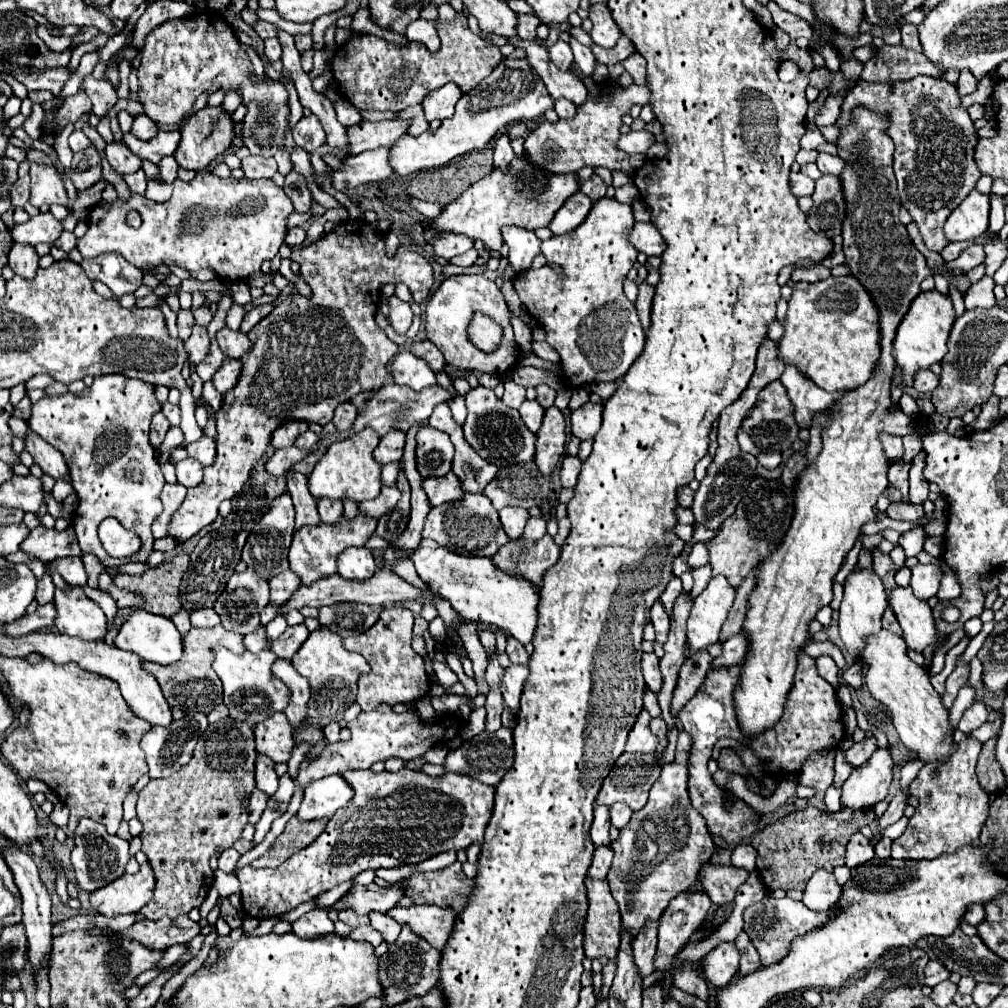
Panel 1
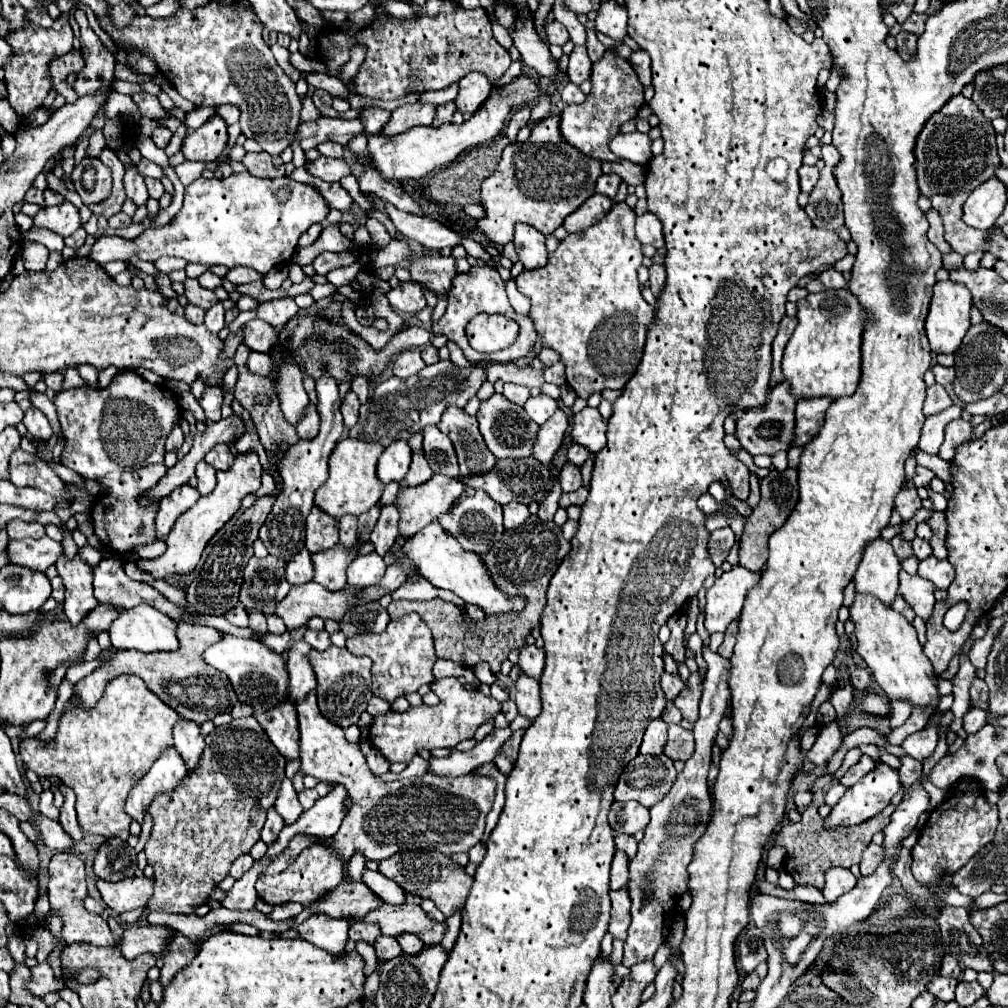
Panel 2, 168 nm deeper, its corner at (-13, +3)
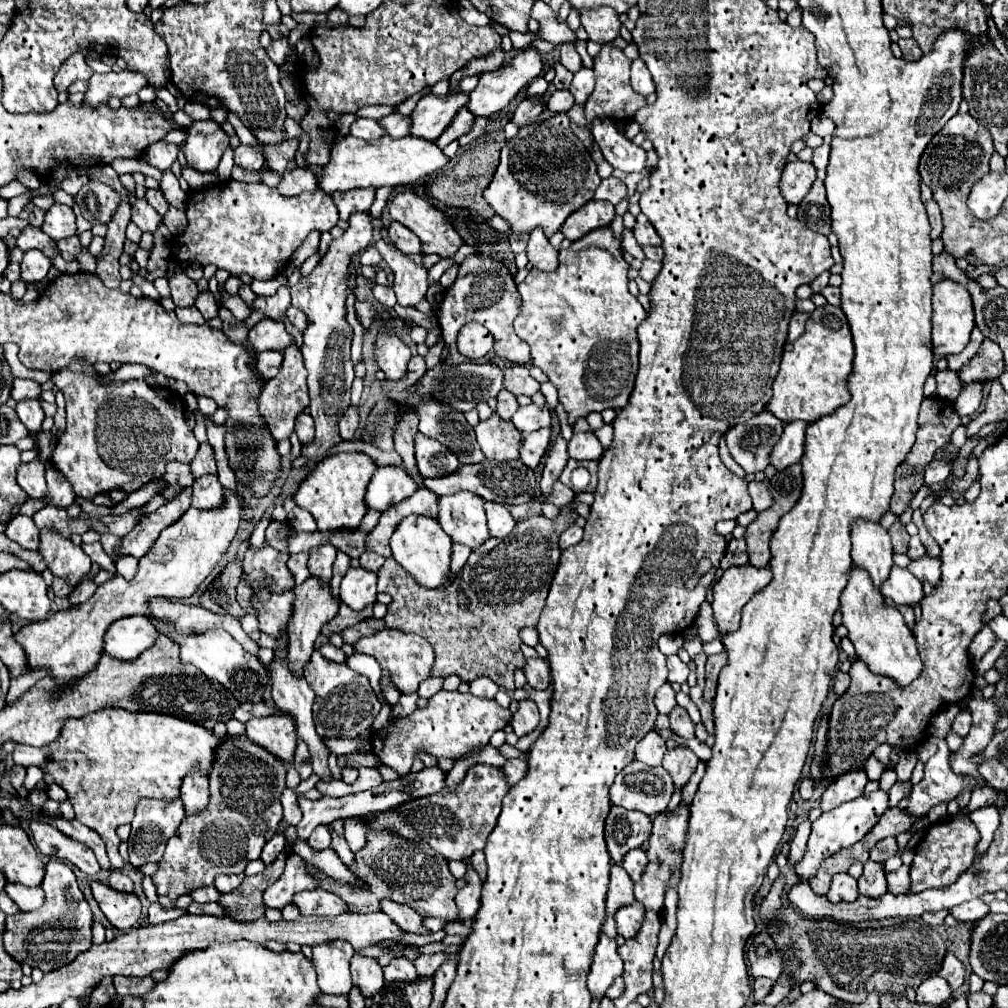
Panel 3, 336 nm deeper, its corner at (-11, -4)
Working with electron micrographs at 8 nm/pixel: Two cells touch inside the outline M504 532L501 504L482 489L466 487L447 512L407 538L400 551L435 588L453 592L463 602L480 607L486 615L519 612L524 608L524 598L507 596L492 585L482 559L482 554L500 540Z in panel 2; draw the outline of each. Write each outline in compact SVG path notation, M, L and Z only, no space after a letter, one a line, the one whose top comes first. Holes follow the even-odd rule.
M466 487L447 512L439 516L438 521L442 524L442 528L448 530L458 540L462 548L480 557L497 540L500 540L500 536L505 532L501 504L492 500L489 493L482 489Z
M438 520L427 524L415 535L407 538L400 551L411 560L417 573L435 588L453 592L463 602L480 607L486 615L519 612L524 608L524 598L507 596L492 585L482 557L462 548L458 540L442 528Z

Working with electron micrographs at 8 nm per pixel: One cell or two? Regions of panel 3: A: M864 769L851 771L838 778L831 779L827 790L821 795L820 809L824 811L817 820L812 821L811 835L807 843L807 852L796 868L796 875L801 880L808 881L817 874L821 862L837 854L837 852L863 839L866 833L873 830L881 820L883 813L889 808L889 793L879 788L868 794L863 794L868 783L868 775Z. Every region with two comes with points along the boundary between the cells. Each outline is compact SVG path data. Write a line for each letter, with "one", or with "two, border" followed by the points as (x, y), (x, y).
A: two, border (862, 794), (843, 802), (824, 812)

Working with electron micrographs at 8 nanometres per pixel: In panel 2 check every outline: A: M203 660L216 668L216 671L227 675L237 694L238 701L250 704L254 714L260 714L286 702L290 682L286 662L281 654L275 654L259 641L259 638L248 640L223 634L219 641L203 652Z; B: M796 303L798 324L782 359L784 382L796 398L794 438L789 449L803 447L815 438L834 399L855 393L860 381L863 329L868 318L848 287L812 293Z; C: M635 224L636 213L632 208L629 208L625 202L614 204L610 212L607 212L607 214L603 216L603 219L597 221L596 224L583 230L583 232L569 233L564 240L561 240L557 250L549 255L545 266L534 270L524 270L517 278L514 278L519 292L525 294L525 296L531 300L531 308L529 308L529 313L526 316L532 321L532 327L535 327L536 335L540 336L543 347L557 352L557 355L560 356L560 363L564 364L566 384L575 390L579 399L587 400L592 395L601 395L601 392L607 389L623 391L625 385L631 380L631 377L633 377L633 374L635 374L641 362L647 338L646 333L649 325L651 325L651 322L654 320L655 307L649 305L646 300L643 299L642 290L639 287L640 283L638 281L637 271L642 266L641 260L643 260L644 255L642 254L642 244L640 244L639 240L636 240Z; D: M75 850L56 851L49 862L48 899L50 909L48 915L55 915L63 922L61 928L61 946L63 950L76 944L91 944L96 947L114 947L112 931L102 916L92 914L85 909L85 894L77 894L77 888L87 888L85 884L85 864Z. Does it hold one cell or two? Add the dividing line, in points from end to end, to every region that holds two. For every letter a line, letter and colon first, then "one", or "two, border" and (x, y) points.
A: one
B: two, border (833, 399), (827, 397), (801, 398), (796, 401)
C: one
D: one

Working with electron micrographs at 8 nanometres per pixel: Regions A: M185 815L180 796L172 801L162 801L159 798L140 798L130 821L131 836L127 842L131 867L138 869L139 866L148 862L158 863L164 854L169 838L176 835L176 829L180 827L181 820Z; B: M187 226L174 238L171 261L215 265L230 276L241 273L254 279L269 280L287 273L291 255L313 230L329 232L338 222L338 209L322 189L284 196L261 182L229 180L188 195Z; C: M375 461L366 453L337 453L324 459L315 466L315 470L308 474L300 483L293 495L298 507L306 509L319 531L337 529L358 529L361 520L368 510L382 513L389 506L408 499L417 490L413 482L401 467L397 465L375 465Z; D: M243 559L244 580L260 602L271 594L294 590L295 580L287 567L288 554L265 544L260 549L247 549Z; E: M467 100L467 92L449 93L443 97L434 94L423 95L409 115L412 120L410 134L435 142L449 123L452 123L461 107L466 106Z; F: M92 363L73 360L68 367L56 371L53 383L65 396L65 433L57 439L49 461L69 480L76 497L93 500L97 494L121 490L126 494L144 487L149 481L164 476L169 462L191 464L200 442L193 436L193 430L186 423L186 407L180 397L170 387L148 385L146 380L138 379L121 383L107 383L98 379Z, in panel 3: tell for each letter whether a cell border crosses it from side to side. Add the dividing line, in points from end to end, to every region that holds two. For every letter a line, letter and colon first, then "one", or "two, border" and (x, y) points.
A: one
B: one
C: two, border (377, 466), (366, 484), (364, 503), (368, 509)
D: one
E: one
F: one

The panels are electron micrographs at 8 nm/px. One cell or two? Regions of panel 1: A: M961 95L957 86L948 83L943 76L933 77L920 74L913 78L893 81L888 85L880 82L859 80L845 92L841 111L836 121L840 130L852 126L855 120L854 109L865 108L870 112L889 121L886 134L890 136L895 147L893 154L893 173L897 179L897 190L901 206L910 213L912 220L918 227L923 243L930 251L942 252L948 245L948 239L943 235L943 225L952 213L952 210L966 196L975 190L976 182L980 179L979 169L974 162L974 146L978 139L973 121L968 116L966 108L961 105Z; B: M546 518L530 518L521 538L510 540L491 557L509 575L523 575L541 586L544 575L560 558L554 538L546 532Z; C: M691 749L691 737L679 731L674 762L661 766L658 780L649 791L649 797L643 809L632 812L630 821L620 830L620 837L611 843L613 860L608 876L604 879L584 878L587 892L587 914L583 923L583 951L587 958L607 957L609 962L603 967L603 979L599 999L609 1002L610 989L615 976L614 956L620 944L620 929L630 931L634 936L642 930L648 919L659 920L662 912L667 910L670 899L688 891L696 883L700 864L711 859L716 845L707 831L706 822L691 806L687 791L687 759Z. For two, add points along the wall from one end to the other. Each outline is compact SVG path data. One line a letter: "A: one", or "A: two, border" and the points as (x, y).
A: one
B: two, border (547, 534), (535, 541), (521, 538)
C: two, border (606, 878), (610, 892), (618, 905), (621, 927)

